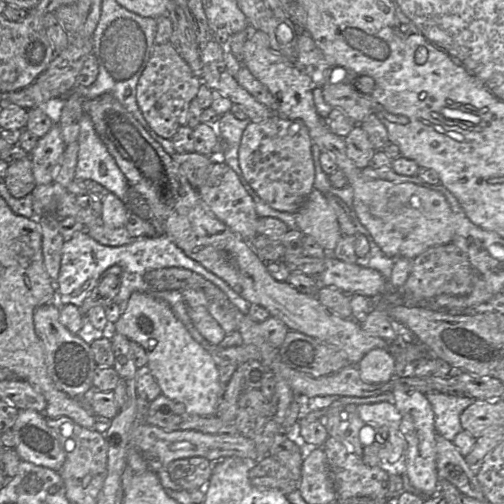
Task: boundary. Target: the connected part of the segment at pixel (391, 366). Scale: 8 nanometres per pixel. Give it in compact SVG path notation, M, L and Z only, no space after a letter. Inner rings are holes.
M387 349L369 351L356 367L361 380L368 384L385 384L395 377L395 358Z

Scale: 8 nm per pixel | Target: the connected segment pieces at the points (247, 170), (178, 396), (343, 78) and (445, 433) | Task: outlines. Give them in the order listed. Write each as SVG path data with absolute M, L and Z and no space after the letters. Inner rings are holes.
M274 115L262 122L250 122L239 148L239 166L257 196L272 209L296 214L314 190L313 142L301 120Z
M133 292L127 303L119 304L122 315L110 331L124 335L141 345L148 358L147 366L162 394L182 403L190 413L209 417L217 413L221 399L218 366L211 355L190 335L170 305L151 292Z
M331 66L325 72L322 92L327 104L342 110L354 123L362 123L374 114L370 95L359 93L354 85L357 75L340 66Z
M430 392L425 395L434 412L436 432L452 442L463 430L460 423L462 412L475 400L467 396L446 395L441 392Z

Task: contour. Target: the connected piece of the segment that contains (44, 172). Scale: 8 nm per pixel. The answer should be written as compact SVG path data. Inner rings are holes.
M56 124L44 136L38 138L29 155L36 185L53 182L66 145Z

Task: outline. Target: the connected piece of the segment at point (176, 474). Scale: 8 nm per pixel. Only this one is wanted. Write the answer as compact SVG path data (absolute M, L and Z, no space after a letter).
M199 456L174 460L167 467L171 480L187 492L204 489L212 470L213 463Z

